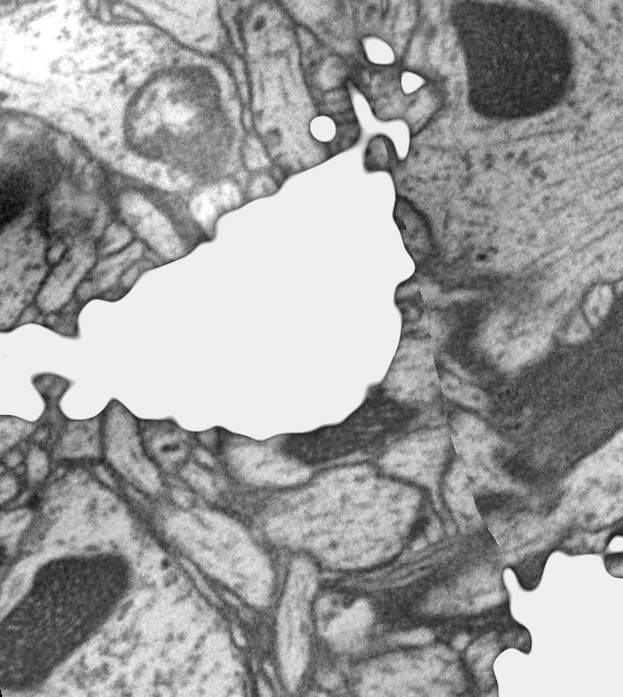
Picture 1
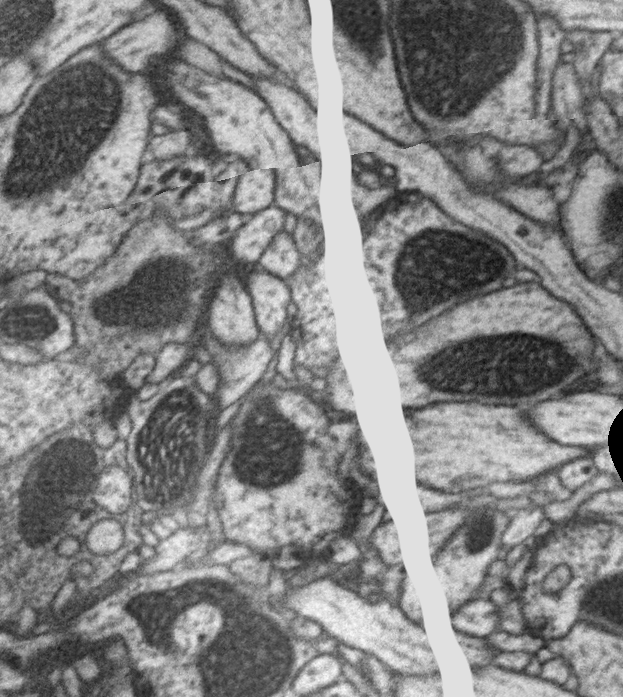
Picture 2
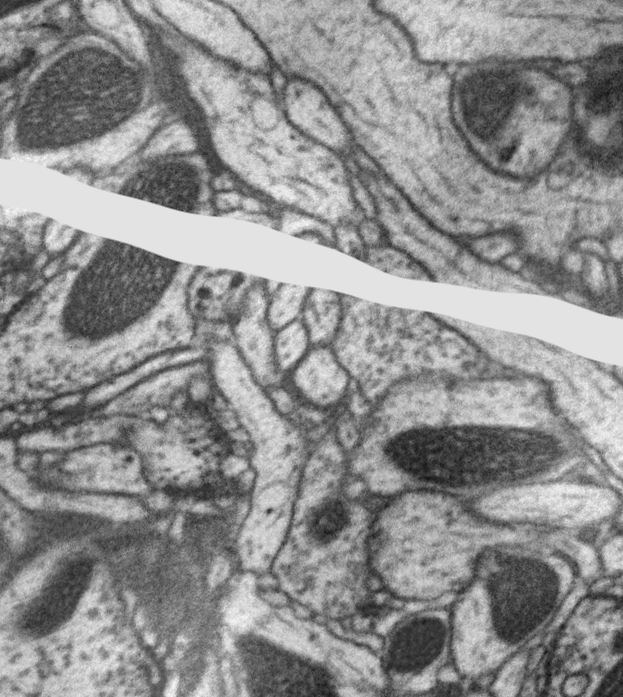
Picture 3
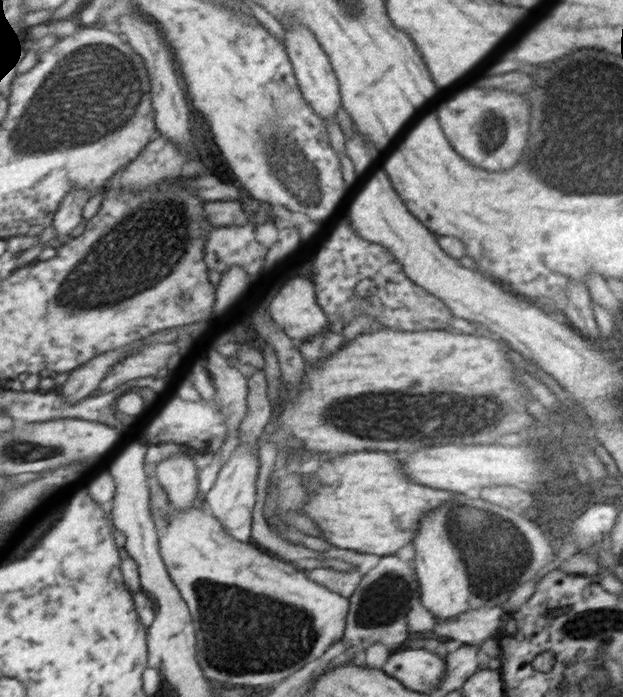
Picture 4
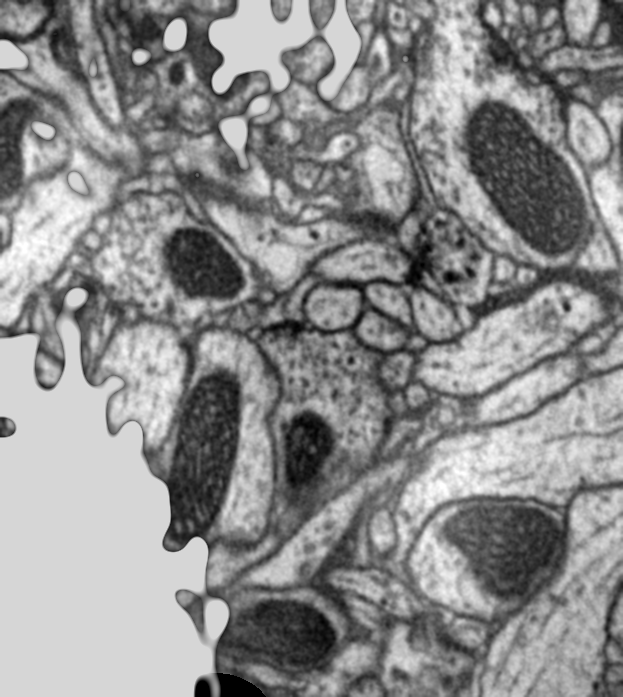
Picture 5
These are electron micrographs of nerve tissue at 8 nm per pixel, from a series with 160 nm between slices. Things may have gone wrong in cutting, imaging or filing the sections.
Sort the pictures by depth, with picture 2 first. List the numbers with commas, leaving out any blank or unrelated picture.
2, 5, 3, 4, 1

